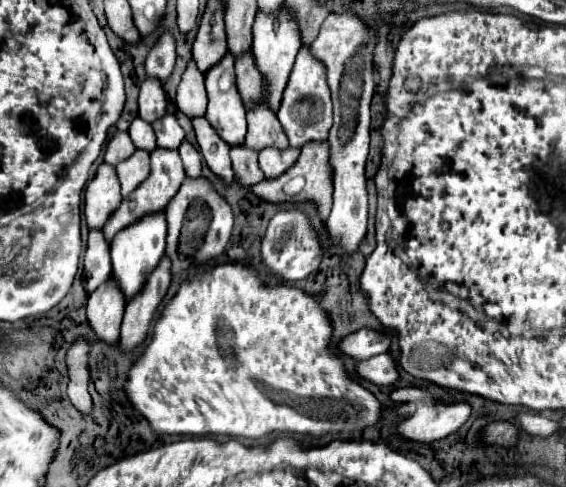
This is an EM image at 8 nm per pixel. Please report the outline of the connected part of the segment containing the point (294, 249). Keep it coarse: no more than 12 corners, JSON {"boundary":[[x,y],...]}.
{"boundary":[[300,210],[270,220],[260,246],[276,278],[296,282],[324,250]]}

